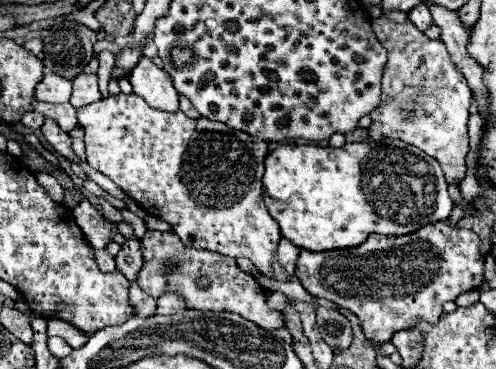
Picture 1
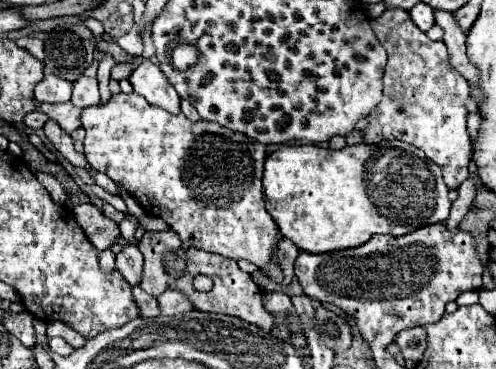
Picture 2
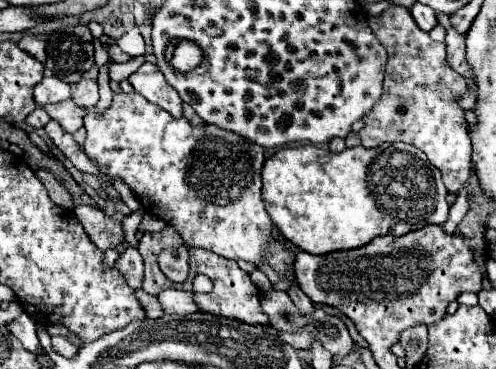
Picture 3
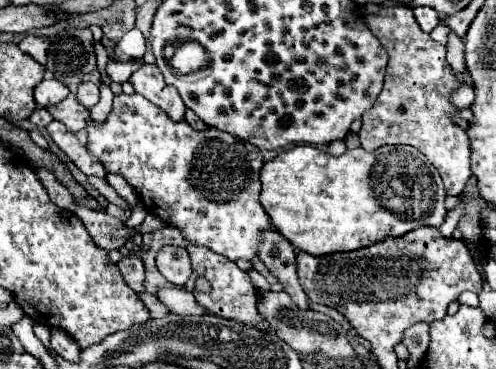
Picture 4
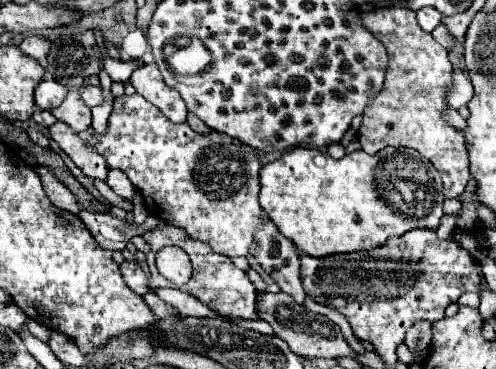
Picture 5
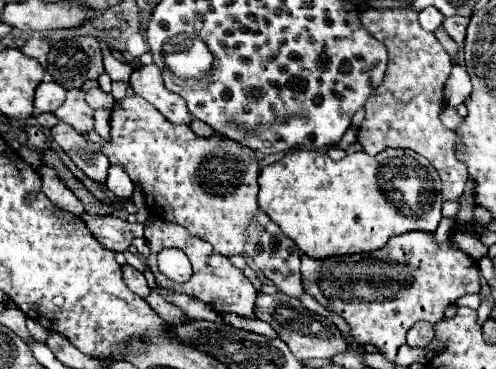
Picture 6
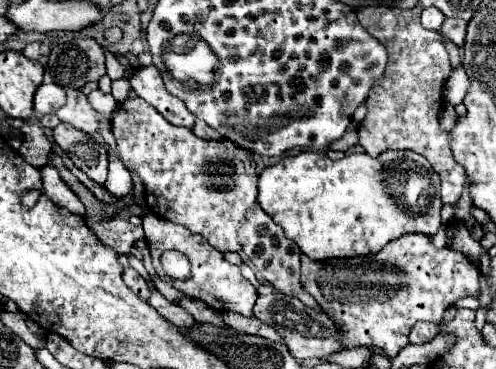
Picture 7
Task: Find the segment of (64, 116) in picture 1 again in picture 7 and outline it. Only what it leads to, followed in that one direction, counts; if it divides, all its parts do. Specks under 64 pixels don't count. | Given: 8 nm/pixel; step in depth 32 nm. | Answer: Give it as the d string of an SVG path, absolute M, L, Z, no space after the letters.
M68 90L68 102L56 112L56 116L62 122L72 124L88 134L100 130L98 112L88 104L86 96L80 90Z

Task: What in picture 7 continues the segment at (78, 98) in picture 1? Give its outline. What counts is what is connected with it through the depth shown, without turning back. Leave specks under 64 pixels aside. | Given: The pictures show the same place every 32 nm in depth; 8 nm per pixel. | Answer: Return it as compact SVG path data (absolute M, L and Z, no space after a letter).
M94 90L94 92L88 96L88 102L92 104L92 108L94 108L96 112L104 114L108 119L112 118L112 114L118 106L112 94L100 92L100 90Z

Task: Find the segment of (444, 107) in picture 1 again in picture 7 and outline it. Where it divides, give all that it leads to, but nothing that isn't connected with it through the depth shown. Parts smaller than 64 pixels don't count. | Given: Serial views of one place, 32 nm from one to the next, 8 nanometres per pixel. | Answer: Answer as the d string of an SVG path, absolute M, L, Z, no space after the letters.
M420 4L412 10L390 6L364 6L358 10L360 24L378 38L388 50L388 64L382 80L372 86L368 96L368 114L358 126L360 146L370 156L386 150L414 150L422 154L440 176L443 204L455 204L465 188L464 168L454 164L448 132L440 130L438 114L444 108L442 88L450 76L450 60L440 32L426 30L420 24Z

